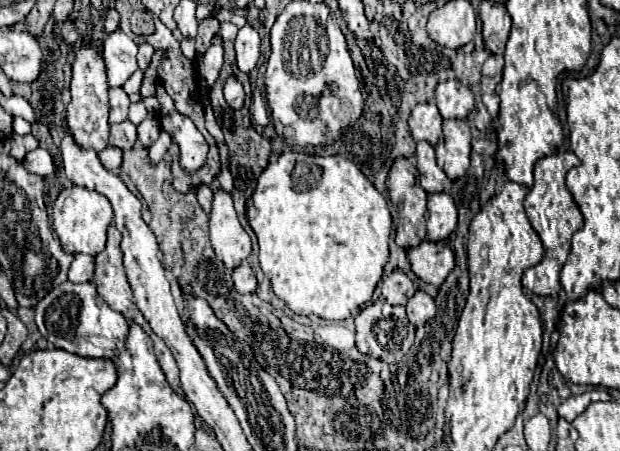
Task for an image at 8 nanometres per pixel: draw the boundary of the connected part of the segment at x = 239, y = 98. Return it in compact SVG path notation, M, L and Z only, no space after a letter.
M231 78L231 82L225 82L225 98L235 108L243 106L245 92L243 92L243 86L239 86L239 82L235 82L235 78Z

